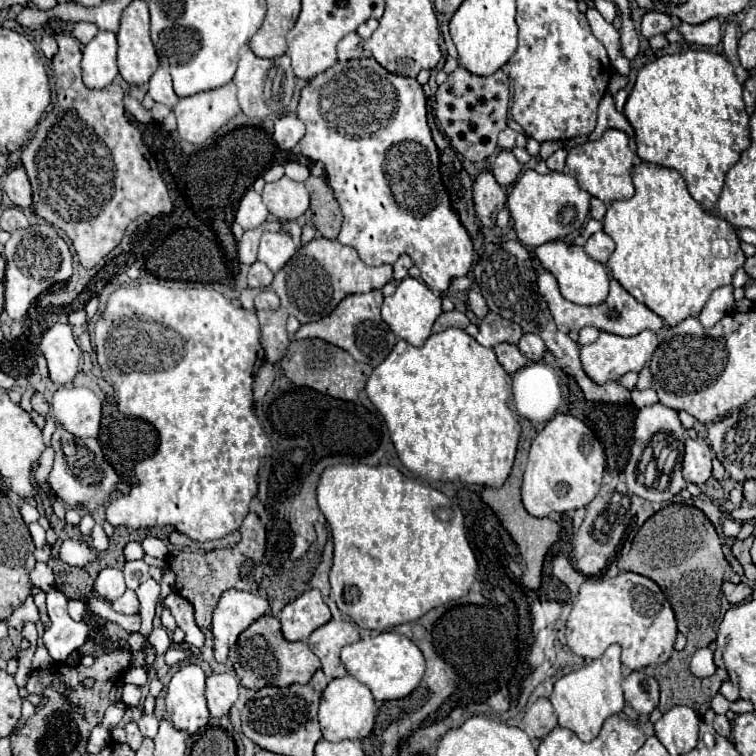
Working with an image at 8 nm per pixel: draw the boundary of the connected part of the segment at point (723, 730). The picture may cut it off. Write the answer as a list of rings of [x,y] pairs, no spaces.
[[[715,715],[713,727],[715,727],[715,731],[717,731],[719,735],[723,735],[723,737],[729,737],[729,735],[731,735],[731,723],[729,723],[729,719],[727,719],[725,715]]]

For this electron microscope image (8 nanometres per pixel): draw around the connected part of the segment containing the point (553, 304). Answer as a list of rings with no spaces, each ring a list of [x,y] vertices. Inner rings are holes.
[[[543,271],[539,273],[537,277],[537,289],[541,293],[541,297],[547,301],[549,305],[549,311],[555,319],[555,325],[559,331],[563,333],[569,333],[569,331],[581,331],[583,327],[591,325],[599,331],[607,331],[607,333],[613,333],[613,335],[621,335],[621,337],[633,337],[645,329],[651,329],[651,331],[659,331],[663,327],[663,319],[659,315],[655,315],[649,307],[645,307],[643,303],[639,303],[631,293],[627,293],[615,279],[611,279],[611,285],[609,285],[609,295],[603,303],[599,305],[575,305],[567,299],[563,299],[563,295],[559,293],[559,285],[557,285],[557,279]]]

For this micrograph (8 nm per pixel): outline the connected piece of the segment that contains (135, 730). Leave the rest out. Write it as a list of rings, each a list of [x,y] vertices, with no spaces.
[[[129,723],[129,725],[125,725],[125,731],[127,731],[127,743],[129,743],[129,747],[137,749],[141,745],[141,741],[143,741],[143,735],[141,735],[139,727]]]

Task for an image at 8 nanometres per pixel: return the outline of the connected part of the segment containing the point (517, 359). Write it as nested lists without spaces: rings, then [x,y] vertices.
[[[499,343],[493,349],[495,349],[495,355],[497,355],[499,363],[503,365],[503,369],[507,373],[515,373],[515,371],[519,371],[521,367],[525,367],[529,363],[529,359],[513,343]]]

